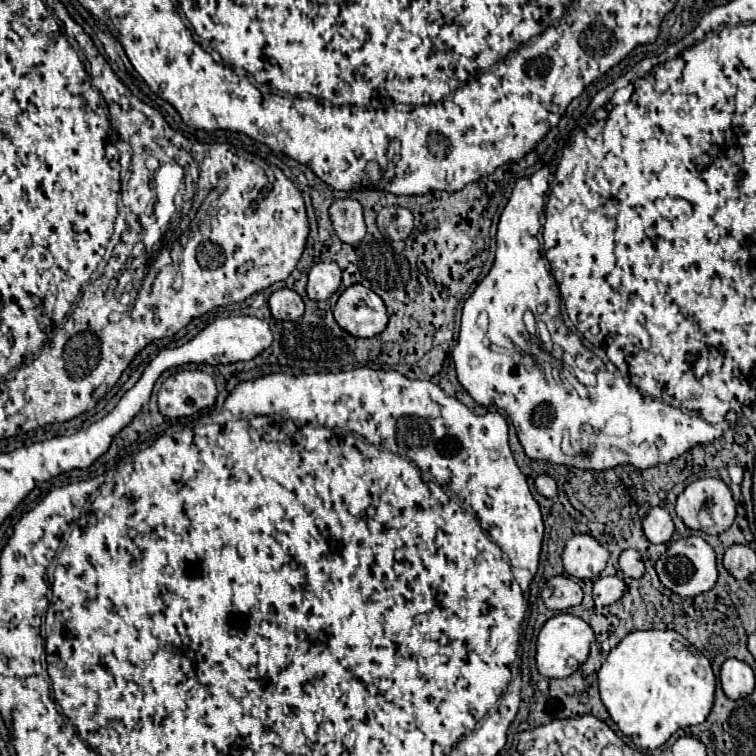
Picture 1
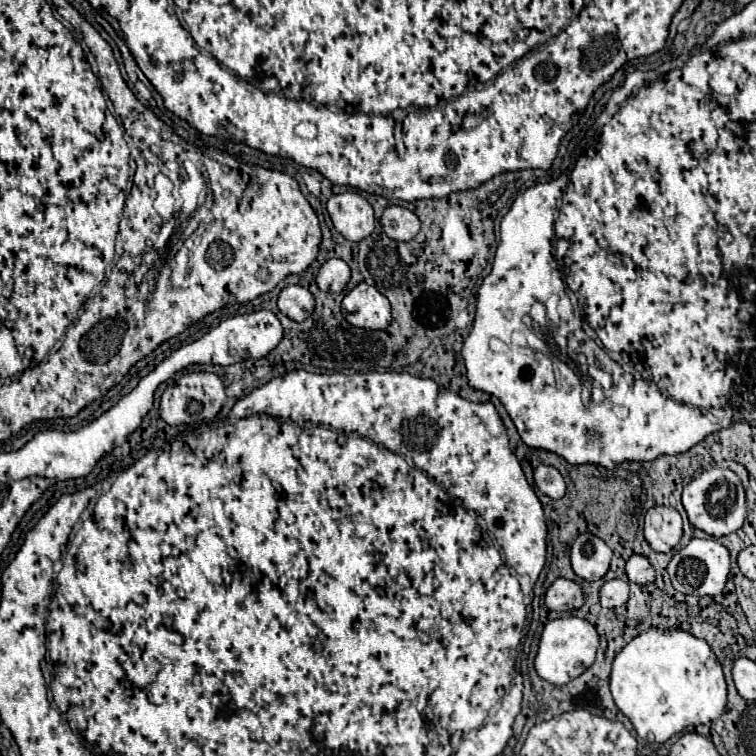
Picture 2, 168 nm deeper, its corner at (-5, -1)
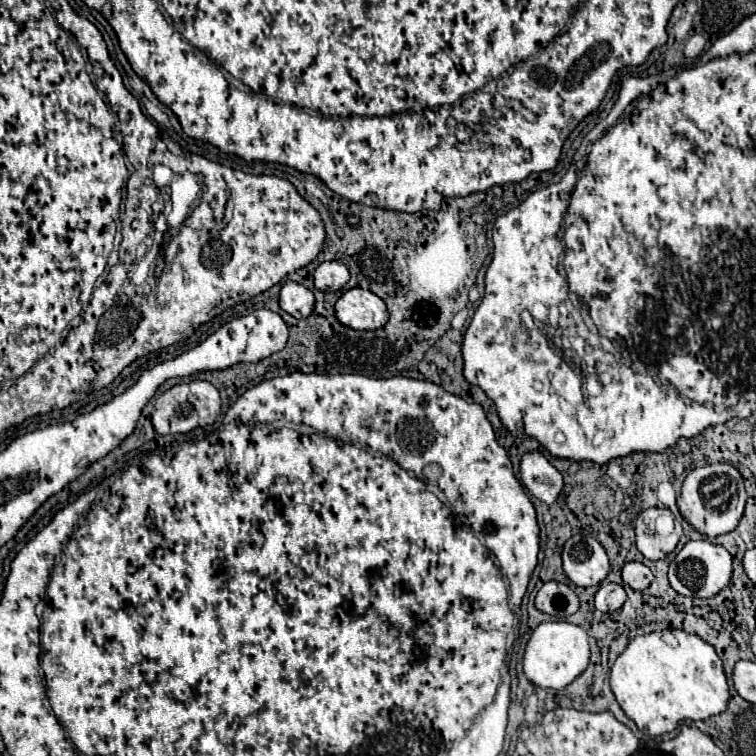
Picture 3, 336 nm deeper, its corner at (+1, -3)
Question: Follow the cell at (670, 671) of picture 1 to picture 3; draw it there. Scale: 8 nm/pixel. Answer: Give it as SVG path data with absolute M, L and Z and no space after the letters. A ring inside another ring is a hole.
M682 629L674 631L676 645L662 641L662 633L636 637L618 655L610 685L624 713L638 725L640 731L650 731L652 737L674 731L682 721L708 719L726 709L730 693L716 649Z

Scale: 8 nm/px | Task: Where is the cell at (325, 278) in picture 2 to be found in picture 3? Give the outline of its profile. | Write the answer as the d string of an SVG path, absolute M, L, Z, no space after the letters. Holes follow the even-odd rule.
M324 261L318 265L314 273L314 285L320 291L338 291L350 279L350 273L340 261Z

